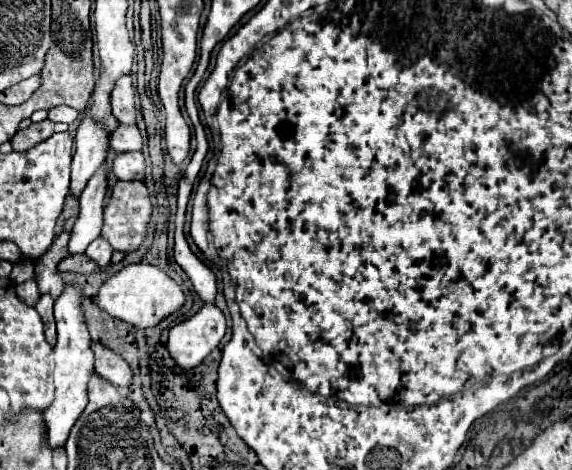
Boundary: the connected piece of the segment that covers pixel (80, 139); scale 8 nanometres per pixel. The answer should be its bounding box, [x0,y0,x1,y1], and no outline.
[70,116,104,196]

